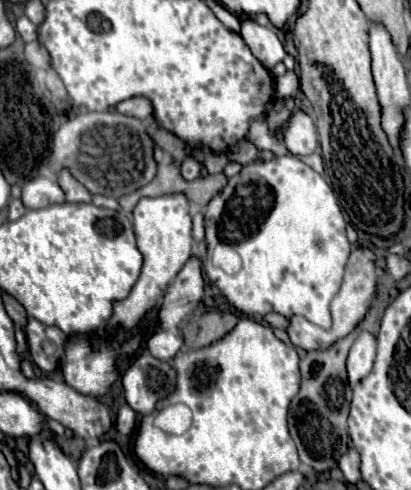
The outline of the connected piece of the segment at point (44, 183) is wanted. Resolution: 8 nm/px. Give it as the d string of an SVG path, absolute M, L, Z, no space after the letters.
M36 177L22 187L22 203L26 209L42 209L48 205L64 203L64 191L56 179Z

